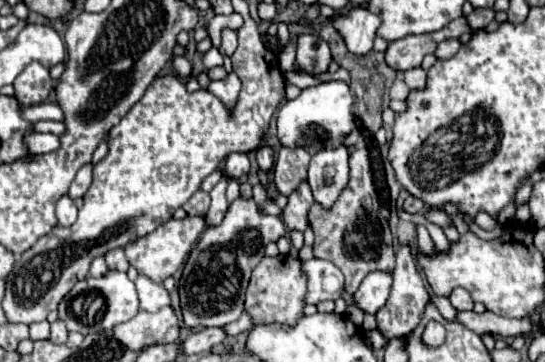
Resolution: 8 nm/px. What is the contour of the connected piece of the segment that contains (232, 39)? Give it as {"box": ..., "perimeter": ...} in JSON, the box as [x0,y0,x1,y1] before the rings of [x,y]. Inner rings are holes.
{"box":[220,29,238,57],"perimeter":[[[234,29],[222,31],[222,45],[220,45],[222,55],[232,57],[232,53],[236,51],[236,45],[238,45],[238,41],[236,41],[236,31],[234,31]]]}

